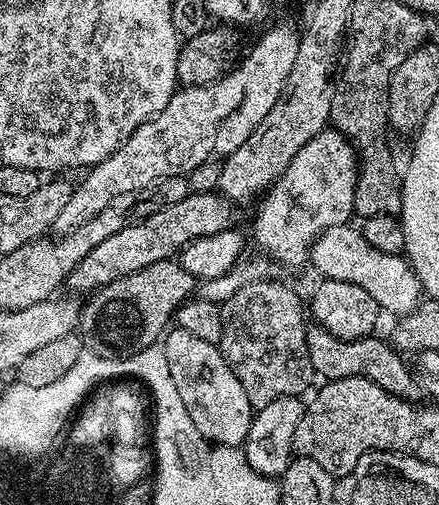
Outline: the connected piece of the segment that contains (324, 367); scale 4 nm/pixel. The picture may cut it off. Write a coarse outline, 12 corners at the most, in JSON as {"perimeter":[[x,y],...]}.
{"perimeter":[[310,324],[307,350],[326,382],[366,377],[416,398],[418,374],[388,340],[341,341]]}

